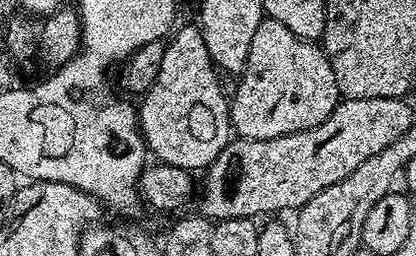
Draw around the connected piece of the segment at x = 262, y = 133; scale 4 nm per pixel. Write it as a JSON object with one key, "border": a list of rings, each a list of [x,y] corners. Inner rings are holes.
{"border":[[[269,17],[256,25],[252,45],[248,48],[246,68],[237,76],[236,83],[238,88],[234,95],[232,91],[230,99],[230,126],[233,134],[240,139],[275,139],[288,133],[306,131],[323,123],[340,101],[336,73],[332,73],[332,65],[321,46],[317,42],[296,37],[292,29]]]}

